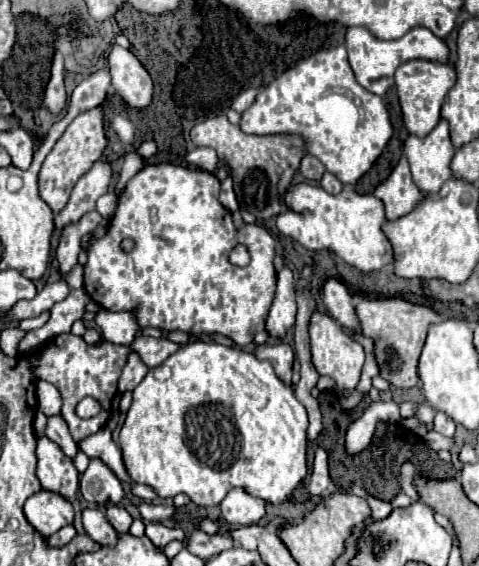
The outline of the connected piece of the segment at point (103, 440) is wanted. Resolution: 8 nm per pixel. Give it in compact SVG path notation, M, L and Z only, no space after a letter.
M102 427L98 433L90 435L88 439L84 439L82 443L78 443L80 449L88 455L88 457L98 457L102 459L120 481L132 483L132 479L128 477L126 469L124 469L124 461L120 457L120 447L112 441L112 431L108 427Z

